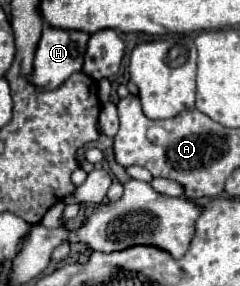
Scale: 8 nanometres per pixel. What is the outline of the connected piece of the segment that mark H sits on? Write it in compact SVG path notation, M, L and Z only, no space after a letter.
M44 26L42 38L38 42L38 48L36 48L34 66L32 66L32 72L28 74L28 84L34 86L36 90L56 90L56 88L60 88L74 72L82 70L84 54L86 54L86 42L88 42L86 32L78 32L78 30L70 32L70 30Z

